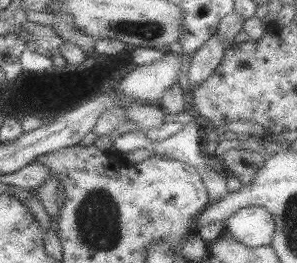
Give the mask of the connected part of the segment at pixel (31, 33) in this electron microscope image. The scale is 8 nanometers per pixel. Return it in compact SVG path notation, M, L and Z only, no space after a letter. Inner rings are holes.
M28 20L22 23L22 27L16 35L18 35L18 39L24 41L26 48L36 50L50 58L54 54L58 54L58 47L64 43L50 26Z

